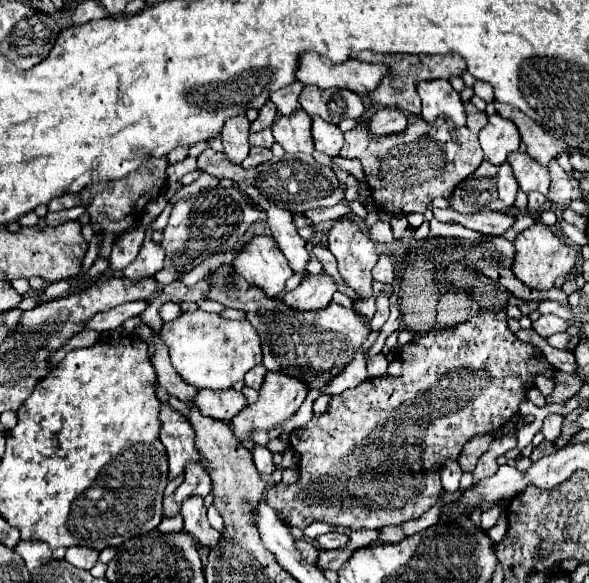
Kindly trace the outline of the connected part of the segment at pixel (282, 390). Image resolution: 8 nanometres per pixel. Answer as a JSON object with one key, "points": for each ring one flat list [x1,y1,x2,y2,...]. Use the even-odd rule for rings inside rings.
{"points":[[267,371,265,375,265,383,261,385,259,389,259,399,257,403,253,405,247,405,229,425,233,429,233,435,235,439,249,439,251,437,251,431,255,429,261,429,261,431,269,431,271,427,277,427,281,425,283,421,287,421,299,407,301,403,305,401,309,393,309,387,305,387,305,383,301,383,301,379,297,377,291,377,291,375,285,375,285,373,279,373,279,371]]}

